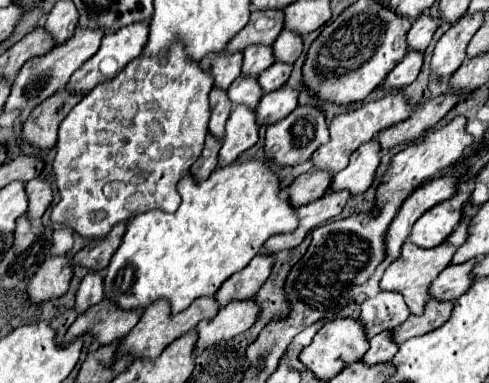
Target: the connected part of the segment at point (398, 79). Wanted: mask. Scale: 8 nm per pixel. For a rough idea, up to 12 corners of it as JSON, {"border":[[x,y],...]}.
{"border":[[409,51],[387,75],[385,89],[411,85],[423,65],[423,53]]}

